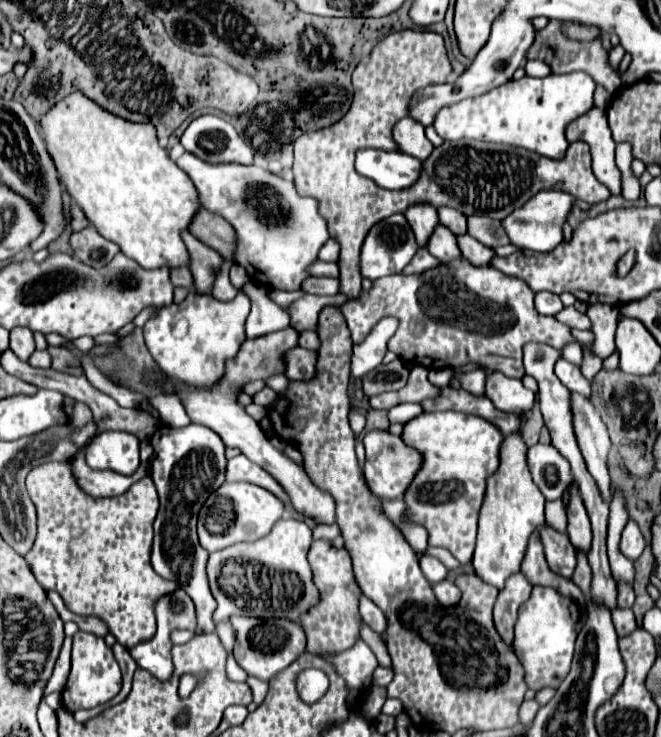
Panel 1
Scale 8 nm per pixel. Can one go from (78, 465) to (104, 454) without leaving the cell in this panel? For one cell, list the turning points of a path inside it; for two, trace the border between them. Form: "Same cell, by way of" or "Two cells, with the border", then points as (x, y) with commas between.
Two cells, with the border (86, 449), (86, 461), (93, 470), (109, 469), (123, 476), (132, 476), (138, 470), (140, 463)

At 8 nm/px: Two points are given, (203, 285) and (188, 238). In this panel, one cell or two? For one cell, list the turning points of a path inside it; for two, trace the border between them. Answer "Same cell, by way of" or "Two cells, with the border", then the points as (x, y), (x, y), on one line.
Same cell, by way of (198, 262)

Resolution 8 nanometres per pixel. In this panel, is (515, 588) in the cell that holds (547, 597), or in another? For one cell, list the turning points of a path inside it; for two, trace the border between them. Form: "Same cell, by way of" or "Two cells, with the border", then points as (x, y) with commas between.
Two cells, with the border (511, 646), (514, 640), (514, 627), (518, 618), (519, 608), (529, 600), (533, 587)

